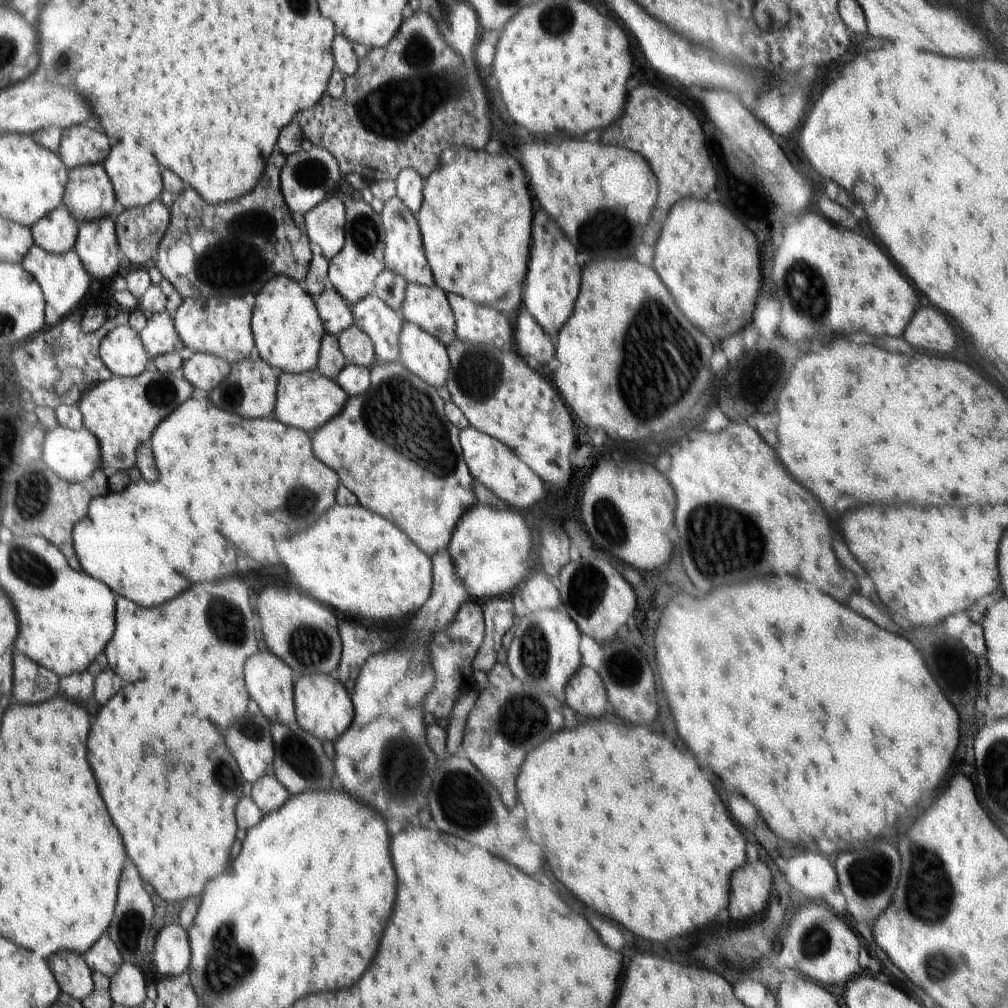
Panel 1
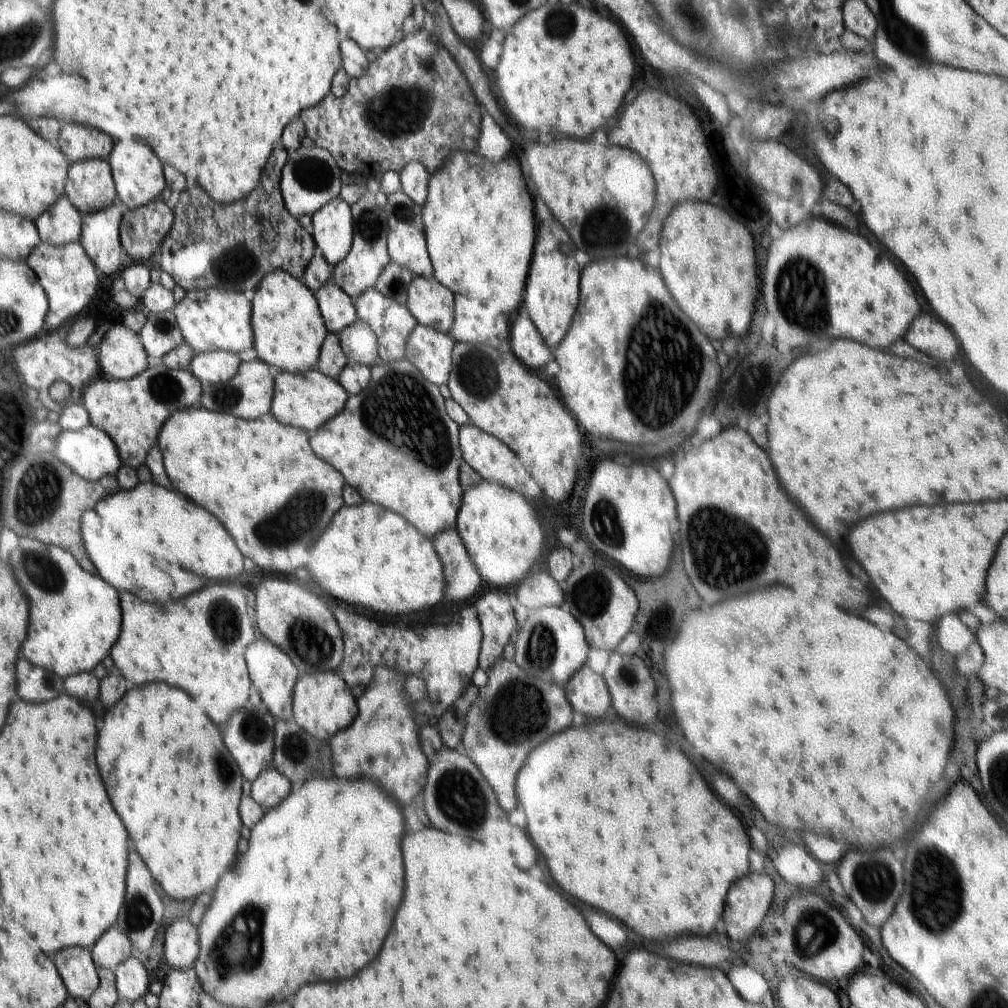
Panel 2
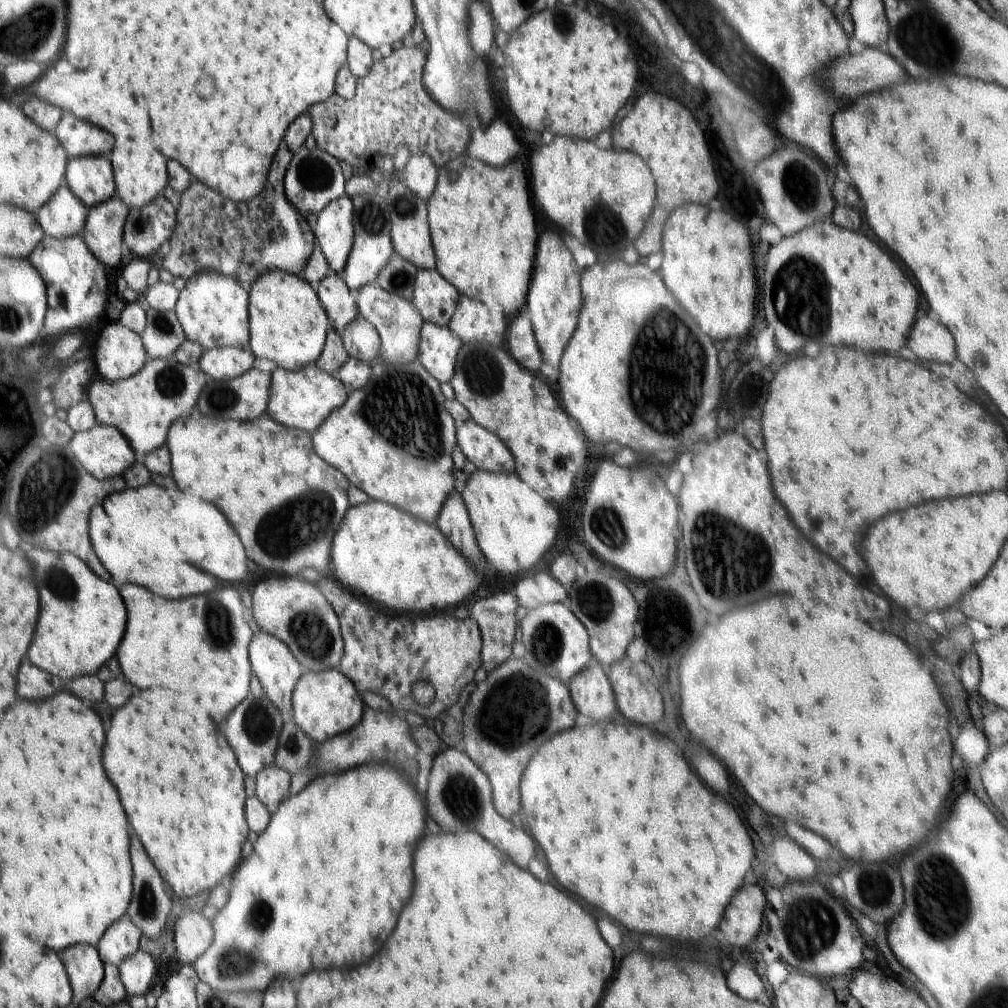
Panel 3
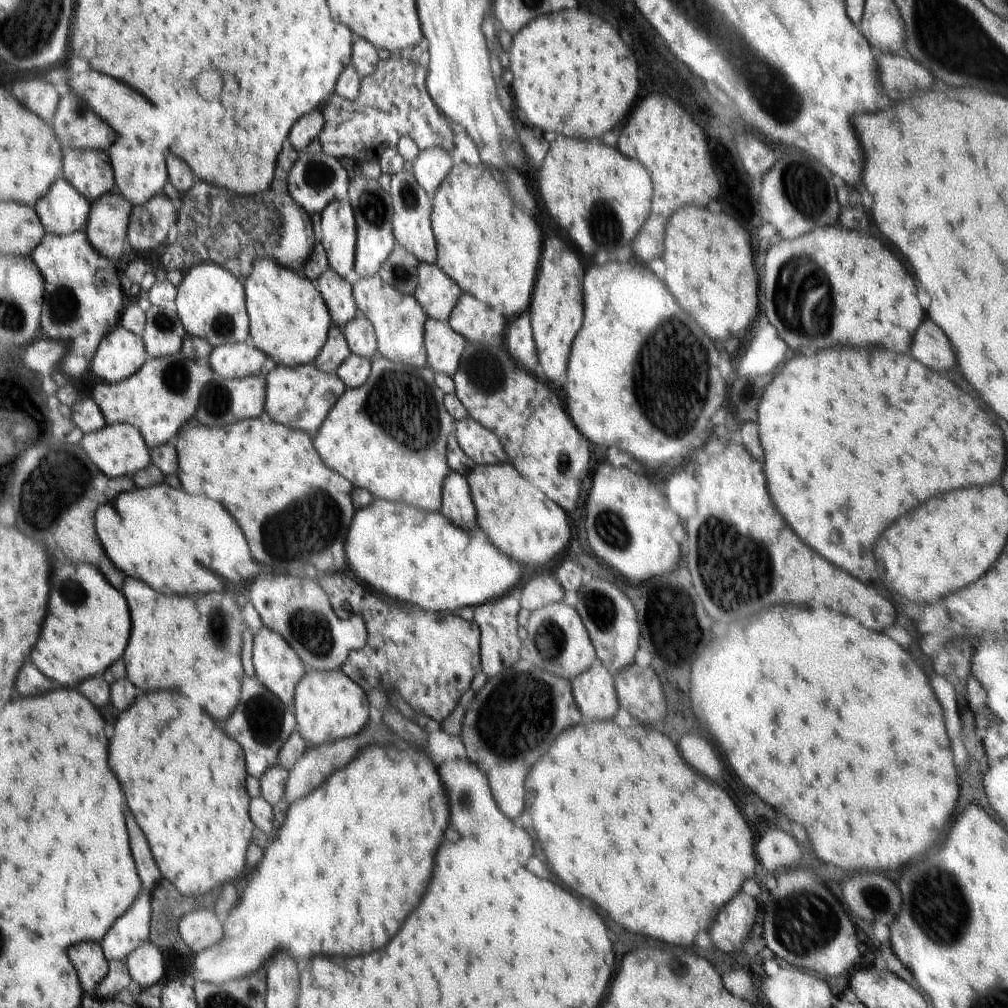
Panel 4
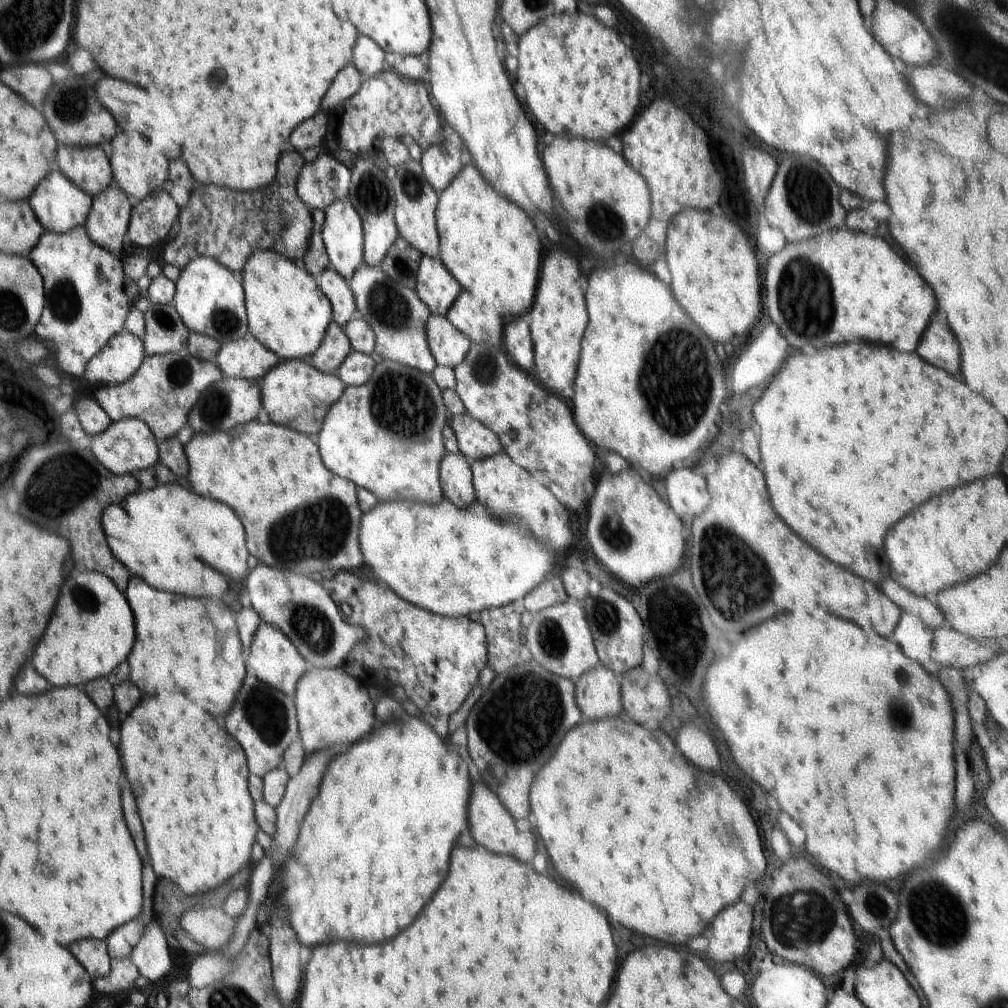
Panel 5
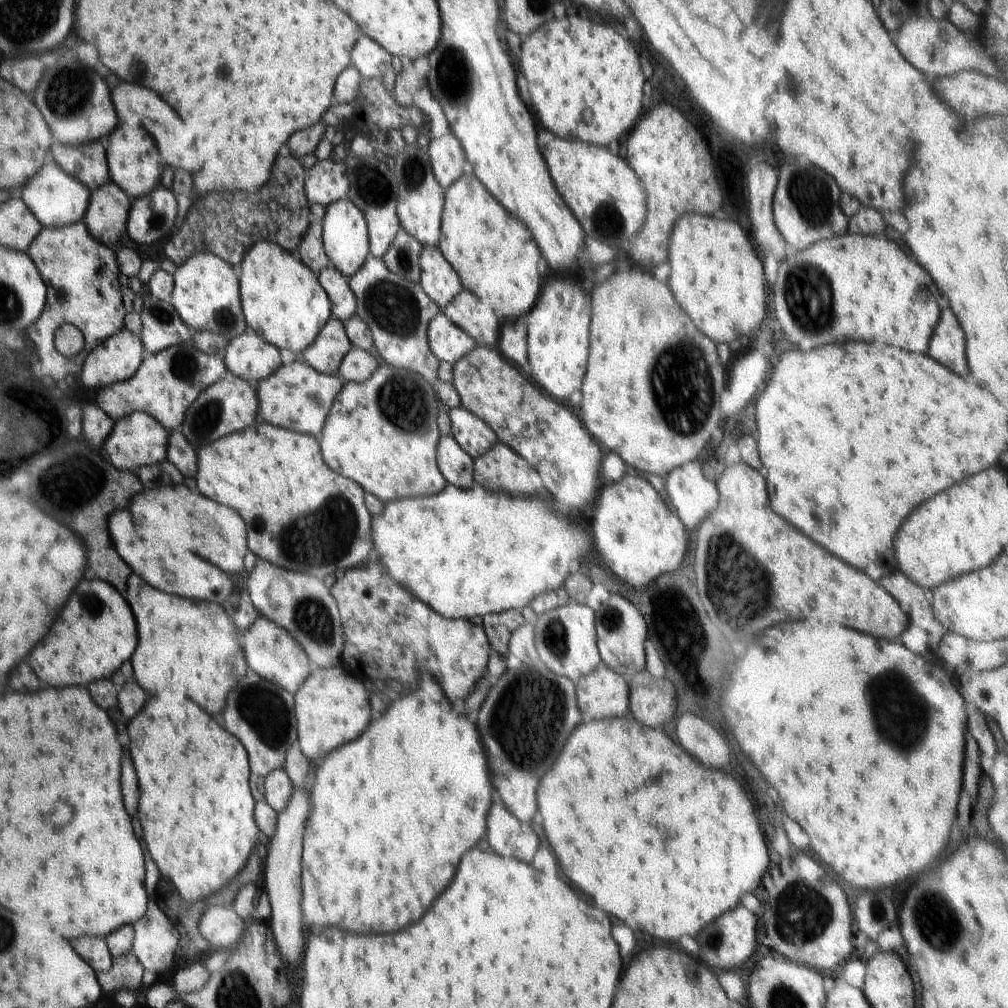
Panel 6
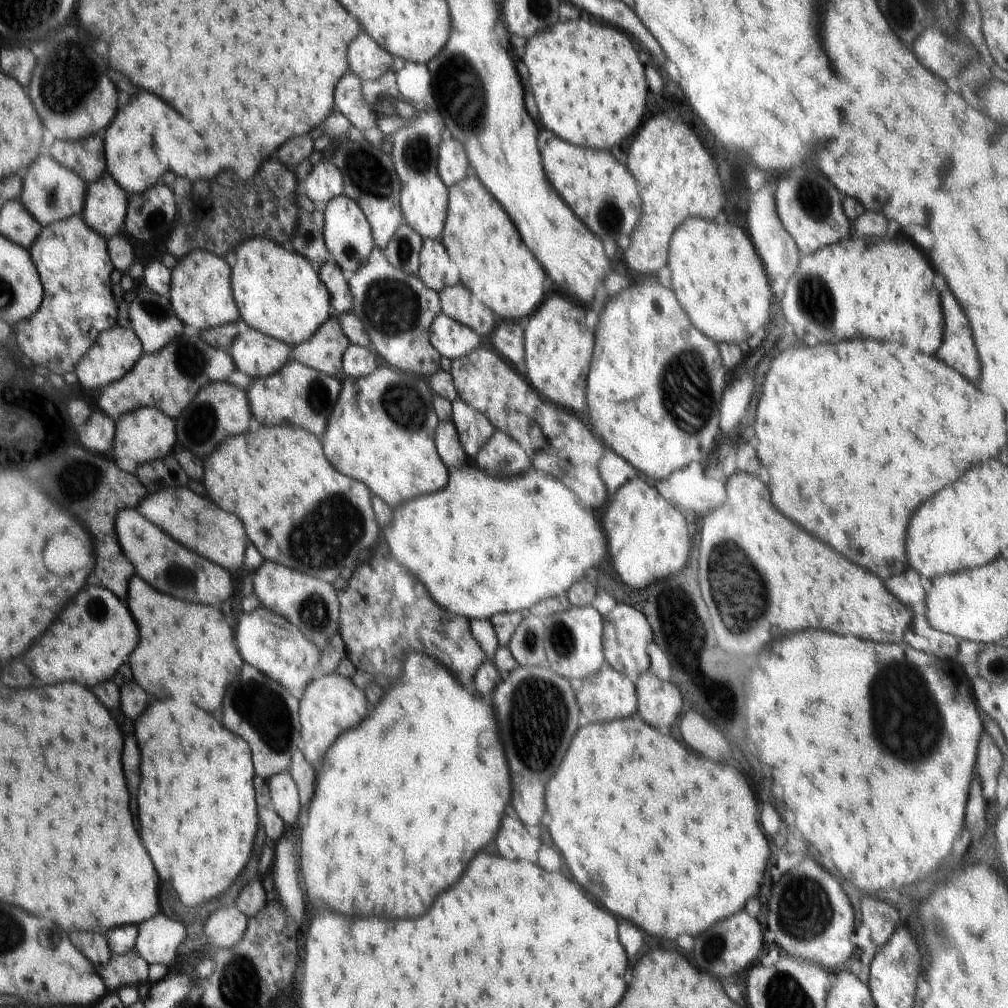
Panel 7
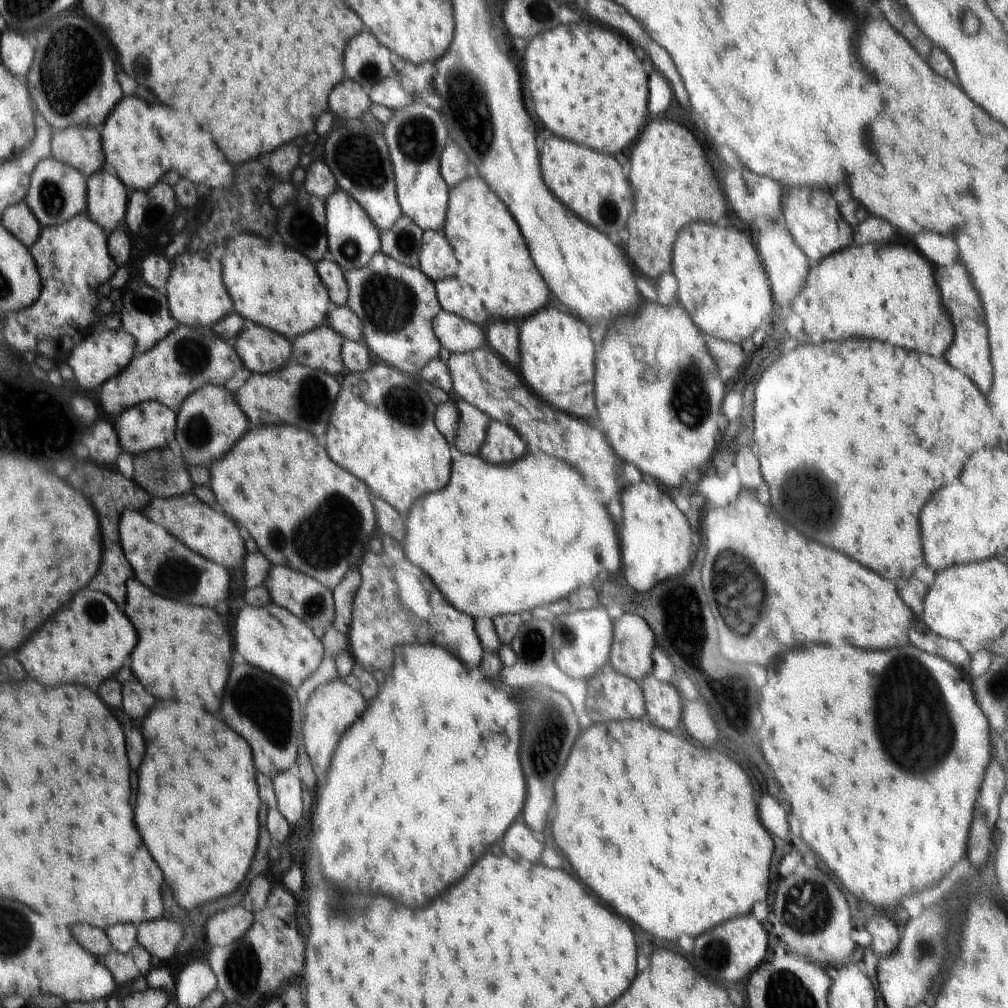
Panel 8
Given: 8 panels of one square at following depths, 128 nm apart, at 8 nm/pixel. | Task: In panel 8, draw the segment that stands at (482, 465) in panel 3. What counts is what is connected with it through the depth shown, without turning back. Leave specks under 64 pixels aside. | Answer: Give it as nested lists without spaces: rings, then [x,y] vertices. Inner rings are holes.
[[[464,399],[456,402],[456,408],[458,408],[460,420],[455,447],[464,454],[479,456],[491,418]]]

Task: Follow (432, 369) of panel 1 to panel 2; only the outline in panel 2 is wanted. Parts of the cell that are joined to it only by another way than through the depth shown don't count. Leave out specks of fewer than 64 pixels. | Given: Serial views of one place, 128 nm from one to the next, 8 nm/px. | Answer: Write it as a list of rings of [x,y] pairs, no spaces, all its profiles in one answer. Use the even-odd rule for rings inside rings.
[[[417,324],[408,337],[405,359],[418,368],[428,382],[436,386],[446,384],[452,370],[455,341],[449,334]]]

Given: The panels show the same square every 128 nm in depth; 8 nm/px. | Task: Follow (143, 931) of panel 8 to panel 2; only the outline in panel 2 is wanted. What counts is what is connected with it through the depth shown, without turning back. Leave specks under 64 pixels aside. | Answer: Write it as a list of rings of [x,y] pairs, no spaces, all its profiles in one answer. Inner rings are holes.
[[[134,955],[118,965],[114,974],[117,977],[117,991],[122,1000],[133,1003],[149,992],[148,972],[140,959]]]

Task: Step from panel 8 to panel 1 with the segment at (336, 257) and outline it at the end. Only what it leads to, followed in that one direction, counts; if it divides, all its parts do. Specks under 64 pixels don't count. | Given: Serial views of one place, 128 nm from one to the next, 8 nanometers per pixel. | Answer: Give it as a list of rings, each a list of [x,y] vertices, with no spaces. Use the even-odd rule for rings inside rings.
[[[330,194],[304,214],[306,234],[319,246],[324,258],[332,260],[344,246],[346,211],[339,194]]]

